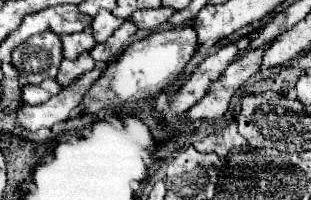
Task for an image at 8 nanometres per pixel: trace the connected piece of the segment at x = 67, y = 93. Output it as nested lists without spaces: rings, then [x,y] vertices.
[[[94,67],[92,71],[80,75],[72,85],[64,87],[56,97],[50,97],[46,103],[40,105],[22,105],[16,111],[16,123],[26,131],[38,131],[44,127],[54,127],[70,119],[70,113],[80,105],[82,95],[90,89],[90,85],[100,77],[102,69]]]

